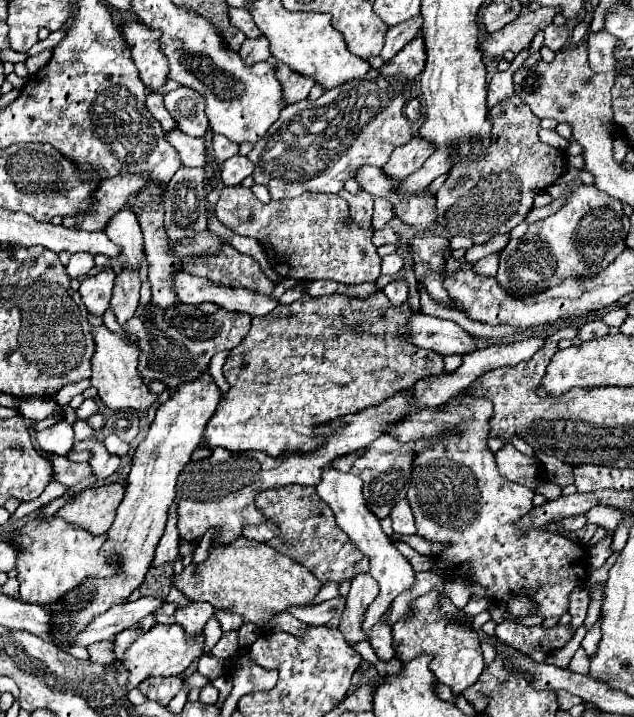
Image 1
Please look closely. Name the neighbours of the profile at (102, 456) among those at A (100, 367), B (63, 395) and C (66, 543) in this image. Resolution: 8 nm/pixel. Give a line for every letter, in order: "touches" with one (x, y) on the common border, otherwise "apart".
A: apart
B: apart
C: apart

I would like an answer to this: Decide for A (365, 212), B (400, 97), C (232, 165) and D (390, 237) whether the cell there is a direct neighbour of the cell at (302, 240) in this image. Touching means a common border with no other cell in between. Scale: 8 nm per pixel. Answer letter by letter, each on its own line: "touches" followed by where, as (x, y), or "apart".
A: touches (348, 215)
B: touches (305, 192)
C: touches (233, 185)
D: touches (372, 241)

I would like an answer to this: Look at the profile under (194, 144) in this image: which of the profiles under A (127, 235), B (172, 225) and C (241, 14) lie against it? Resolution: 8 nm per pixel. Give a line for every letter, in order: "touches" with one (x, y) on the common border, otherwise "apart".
A: apart
B: touches (191, 166)
C: apart

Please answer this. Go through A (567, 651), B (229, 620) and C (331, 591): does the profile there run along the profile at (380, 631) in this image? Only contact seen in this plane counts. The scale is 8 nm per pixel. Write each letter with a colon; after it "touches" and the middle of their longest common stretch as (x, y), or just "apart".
A: apart
B: apart
C: apart

